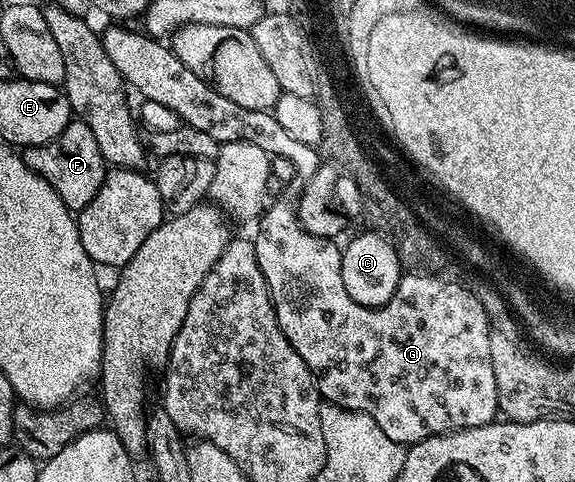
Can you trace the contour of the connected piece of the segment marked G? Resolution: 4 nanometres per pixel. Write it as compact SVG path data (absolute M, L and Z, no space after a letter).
M111 24L107 31L102 31L103 47L109 60L113 60L113 68L117 68L124 83L134 93L136 90L140 94L140 99L169 108L182 125L206 132L220 144L248 142L257 144L257 148L266 154L293 160L295 178L282 187L283 195L264 209L258 219L259 231L253 234L253 241L257 264L261 268L261 276L265 276L277 324L285 340L293 344L297 356L301 356L301 360L305 360L311 369L320 395L346 410L373 416L389 440L404 444L414 444L429 436L449 434L453 430L484 426L486 422L496 421L499 414L497 380L493 380L493 360L489 360L491 319L488 307L483 307L484 299L474 289L466 290L461 283L443 278L447 276L404 273L395 295L383 306L357 304L357 300L345 292L345 280L341 280L342 249L338 245L335 247L332 239L313 236L299 222L297 207L303 184L319 171L321 165L318 149L309 144L300 144L275 119L271 110L241 108L241 104L233 104L229 96L221 96L221 92L185 68L170 45L146 33L126 30L123 26L126 25Z

